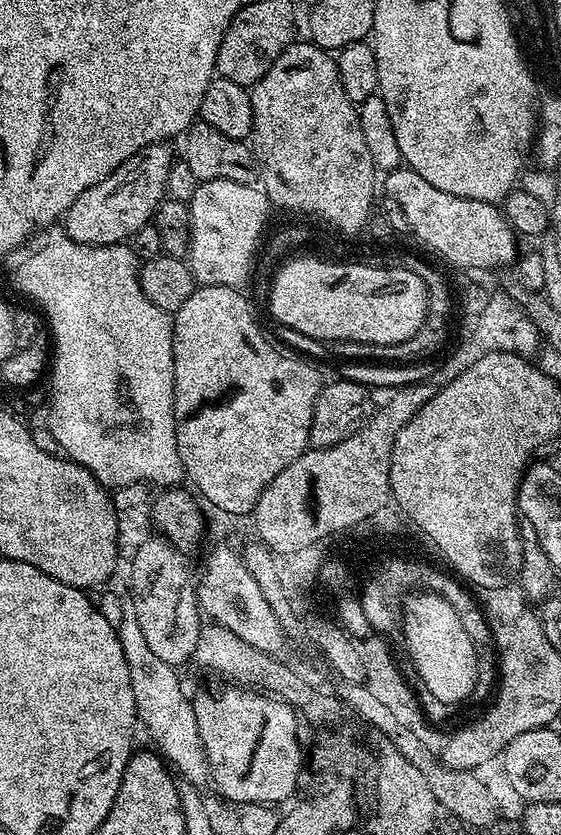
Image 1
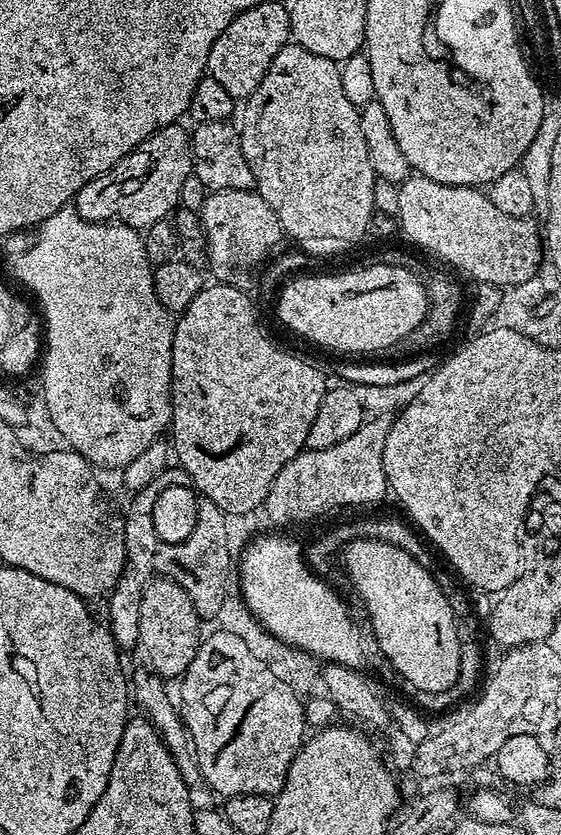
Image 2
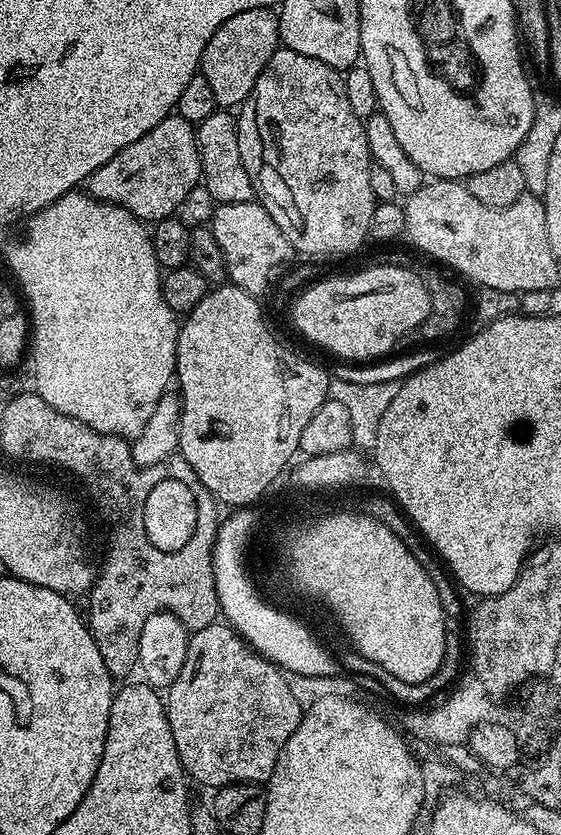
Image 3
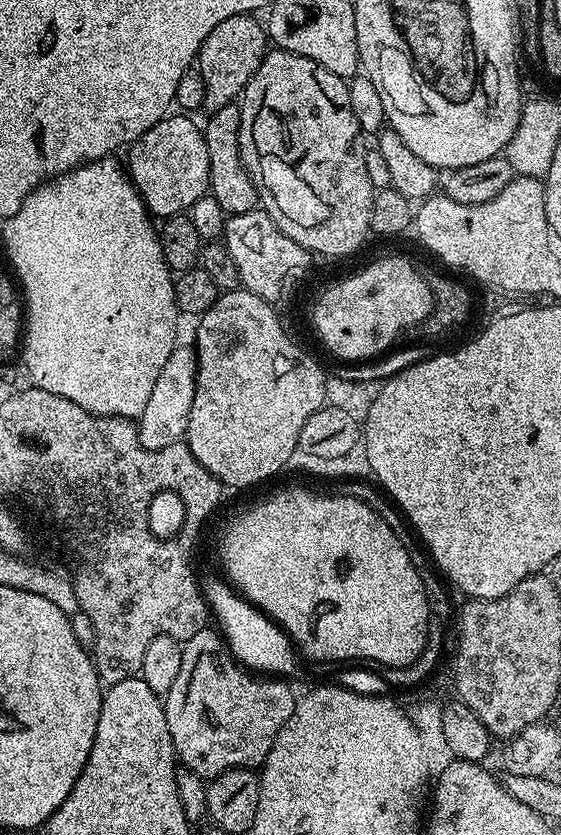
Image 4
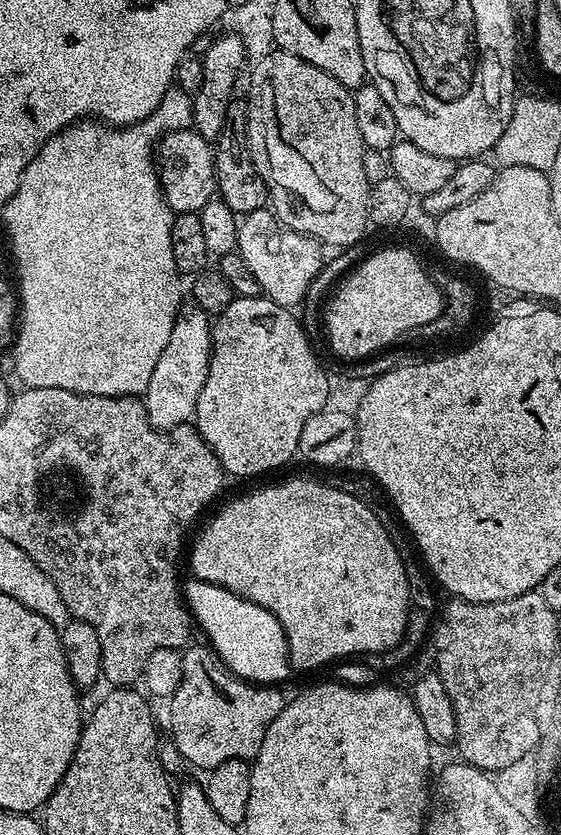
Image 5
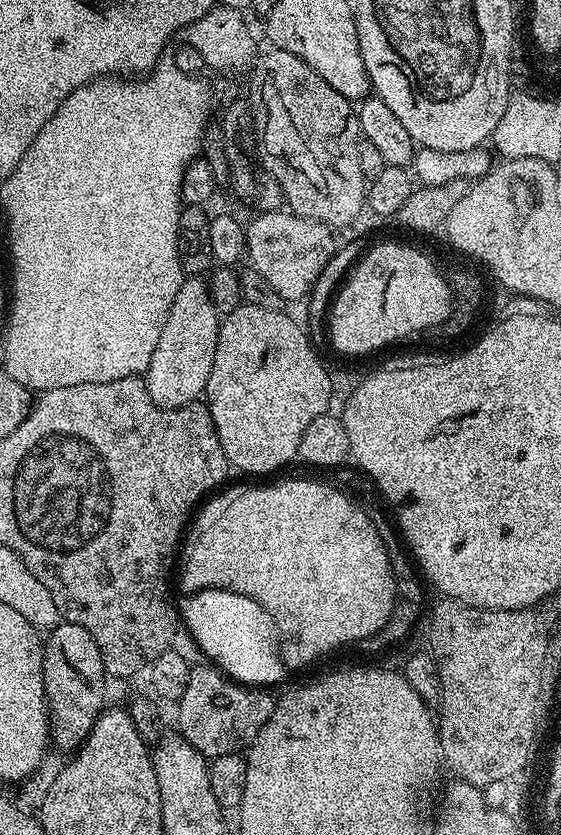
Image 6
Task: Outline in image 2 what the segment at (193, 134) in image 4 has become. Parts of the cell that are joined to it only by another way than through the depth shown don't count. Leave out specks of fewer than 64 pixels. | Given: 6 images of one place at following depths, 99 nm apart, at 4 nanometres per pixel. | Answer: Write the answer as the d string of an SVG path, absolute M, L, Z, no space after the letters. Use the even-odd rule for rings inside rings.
M179 123L171 124L165 128L160 128L150 138L146 138L133 152L126 154L106 174L86 182L82 190L78 190L74 201L74 211L84 220L89 220L95 224L124 224L127 228L143 230L154 222L171 217L176 211L182 185L186 183L186 178L194 175L192 170L192 138L189 129L180 128Z

